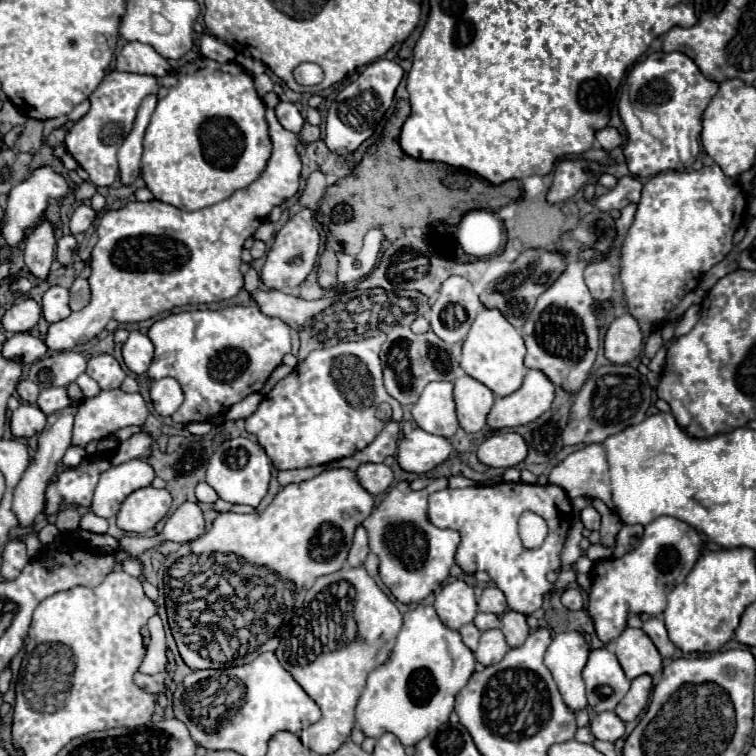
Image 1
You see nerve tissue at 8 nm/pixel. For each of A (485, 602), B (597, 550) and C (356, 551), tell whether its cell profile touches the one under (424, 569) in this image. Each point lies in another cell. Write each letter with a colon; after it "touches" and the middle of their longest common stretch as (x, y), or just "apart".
A: apart
B: apart
C: touches (368, 536)

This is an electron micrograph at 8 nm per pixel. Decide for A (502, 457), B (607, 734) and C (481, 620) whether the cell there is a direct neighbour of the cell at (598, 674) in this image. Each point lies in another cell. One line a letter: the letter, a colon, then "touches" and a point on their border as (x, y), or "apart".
A: apart
B: touches (603, 711)
C: apart

